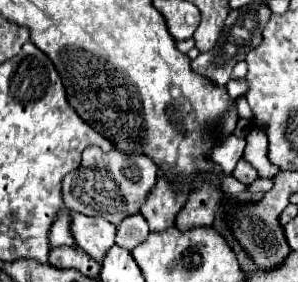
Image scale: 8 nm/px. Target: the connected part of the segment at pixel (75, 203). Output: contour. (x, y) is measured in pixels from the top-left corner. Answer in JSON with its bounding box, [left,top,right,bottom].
[63,145,157,225]

